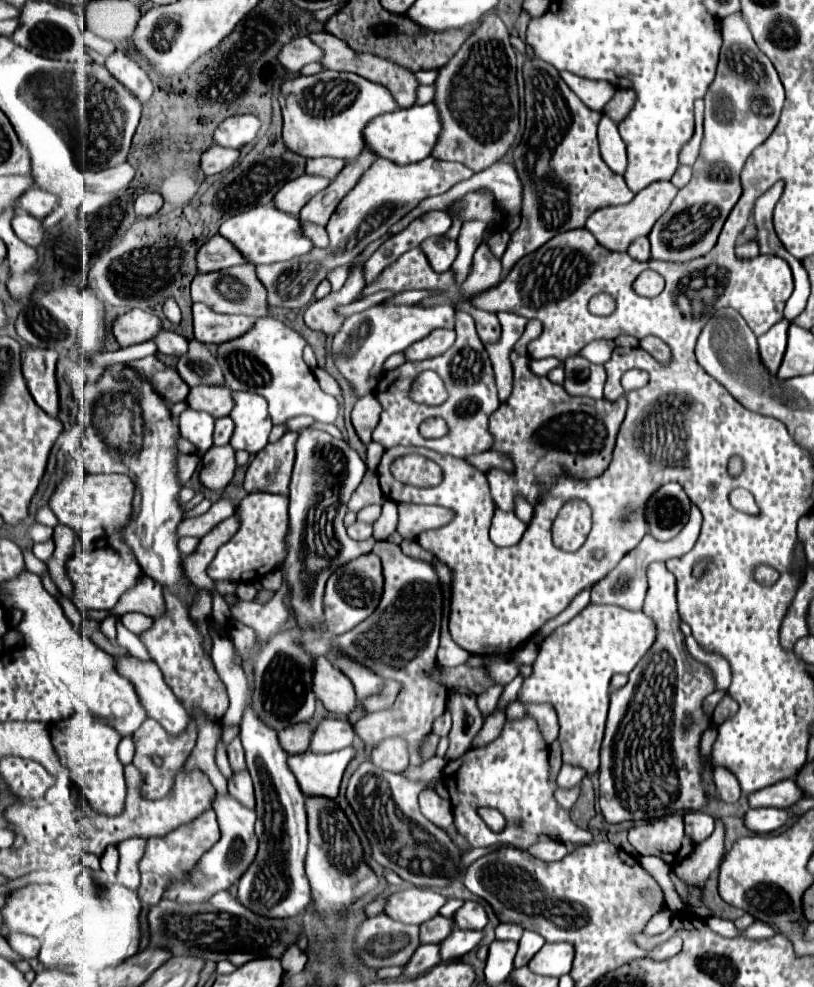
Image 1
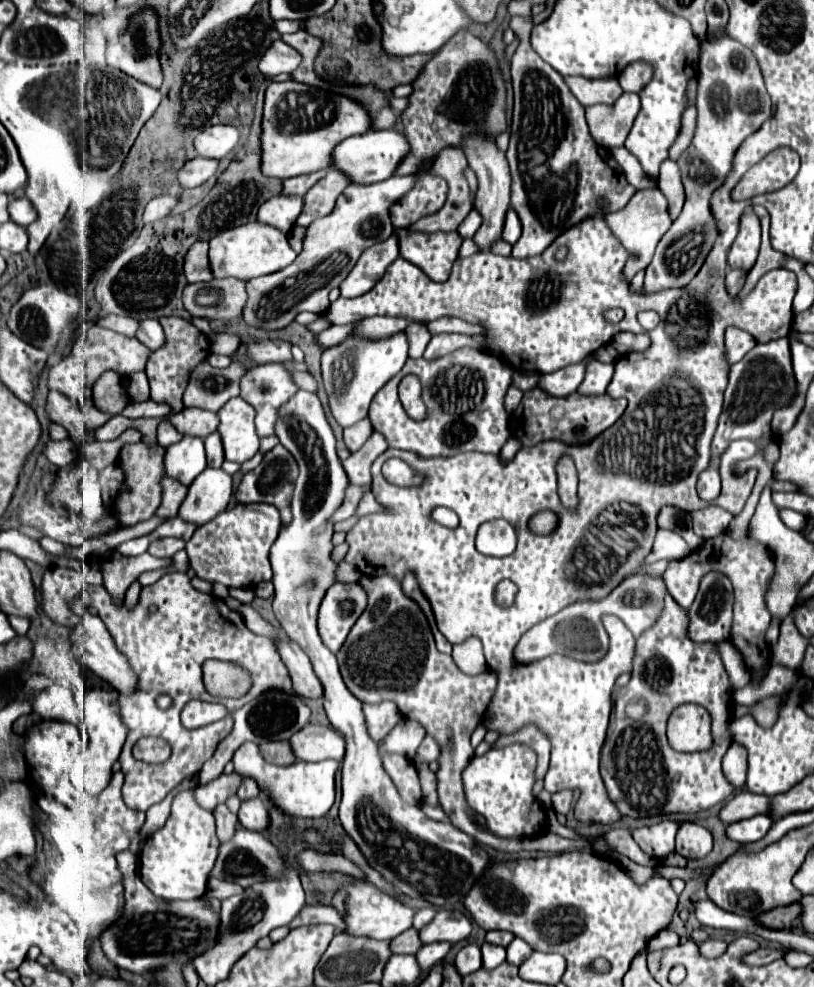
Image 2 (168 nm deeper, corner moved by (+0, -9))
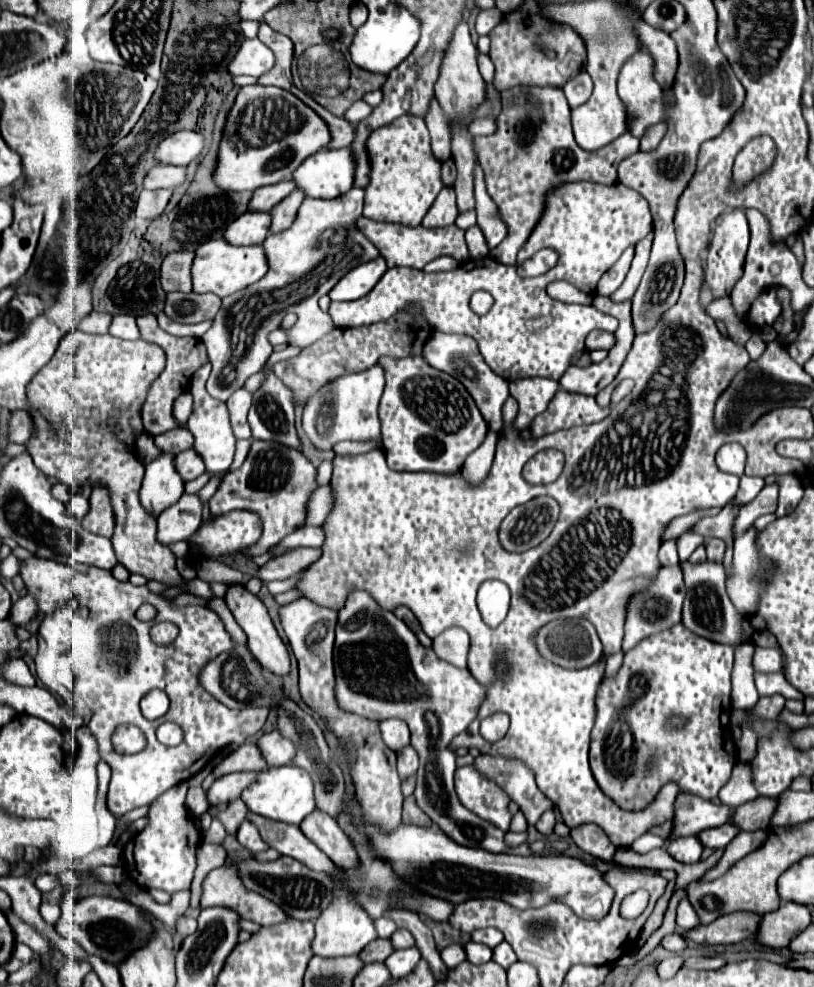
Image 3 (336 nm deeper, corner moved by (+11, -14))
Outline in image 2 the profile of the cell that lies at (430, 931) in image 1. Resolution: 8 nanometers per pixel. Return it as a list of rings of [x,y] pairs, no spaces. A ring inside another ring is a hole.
[[[408,929],[406,933],[398,935],[396,939],[392,939],[392,947],[394,953],[406,953],[406,955],[416,955],[418,949],[422,947],[422,939],[420,939],[420,933],[418,929]]]

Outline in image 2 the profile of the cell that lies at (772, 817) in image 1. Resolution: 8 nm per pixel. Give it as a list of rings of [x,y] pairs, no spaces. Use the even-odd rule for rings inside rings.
[[[758,815],[758,817],[752,817],[752,819],[744,819],[744,821],[736,821],[736,823],[730,823],[726,833],[732,841],[738,841],[738,843],[756,843],[760,841],[772,827],[772,817],[766,817],[766,815]]]

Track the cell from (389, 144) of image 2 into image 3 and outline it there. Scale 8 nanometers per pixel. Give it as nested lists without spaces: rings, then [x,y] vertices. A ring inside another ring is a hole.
[[[349,148],[319,150],[293,172],[297,188],[307,198],[337,198],[353,188],[355,162]]]

